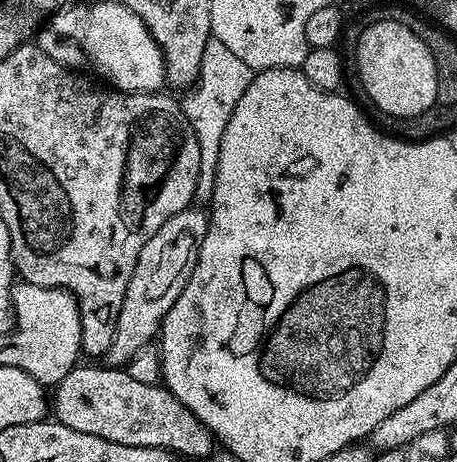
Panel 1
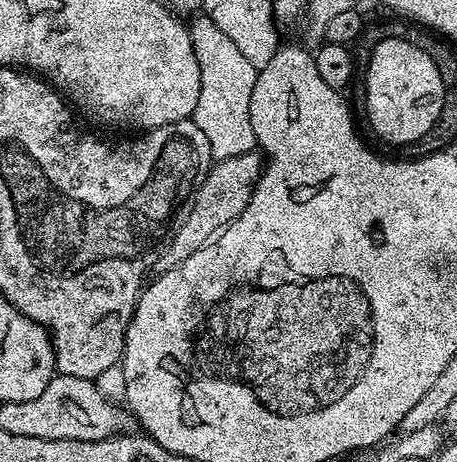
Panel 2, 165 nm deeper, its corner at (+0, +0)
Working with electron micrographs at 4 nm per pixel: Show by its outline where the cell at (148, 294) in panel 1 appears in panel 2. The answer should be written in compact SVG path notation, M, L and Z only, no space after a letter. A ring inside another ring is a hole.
M256 150L215 161L194 198L190 214L186 214L186 222L182 222L163 254L157 256L155 267L160 272L169 272L174 265L190 258L190 254L197 252L203 244L209 243L217 233L237 220L250 202L252 191L260 181L261 171L262 156Z

